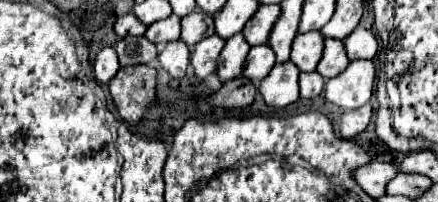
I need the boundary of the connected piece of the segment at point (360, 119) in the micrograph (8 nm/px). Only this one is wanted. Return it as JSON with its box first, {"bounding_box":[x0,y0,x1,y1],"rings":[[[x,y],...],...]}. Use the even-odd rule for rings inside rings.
{"bounding_box":[339,104,373,138],"rings":[[[365,104],[365,106],[357,108],[357,110],[345,112],[343,118],[341,118],[341,128],[339,128],[341,136],[343,138],[355,138],[357,134],[361,134],[367,128],[371,116],[373,116],[371,104]]]}

